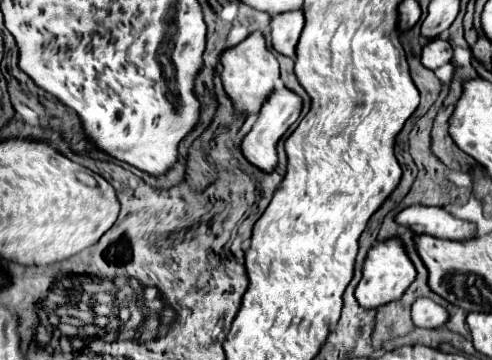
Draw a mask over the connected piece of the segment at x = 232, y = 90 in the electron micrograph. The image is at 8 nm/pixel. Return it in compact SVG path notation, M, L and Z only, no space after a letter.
M258 31L248 35L236 47L224 51L222 57L220 57L220 67L222 67L220 69L222 87L224 87L226 95L230 97L232 105L234 105L234 113L242 115L242 117L250 117L250 115L260 111L264 101L272 95L272 91L276 87L276 81L280 77L278 61L274 57L274 53L268 49L264 37Z

